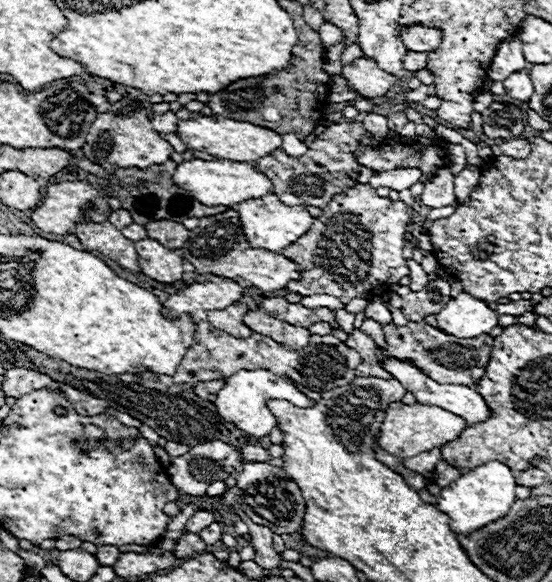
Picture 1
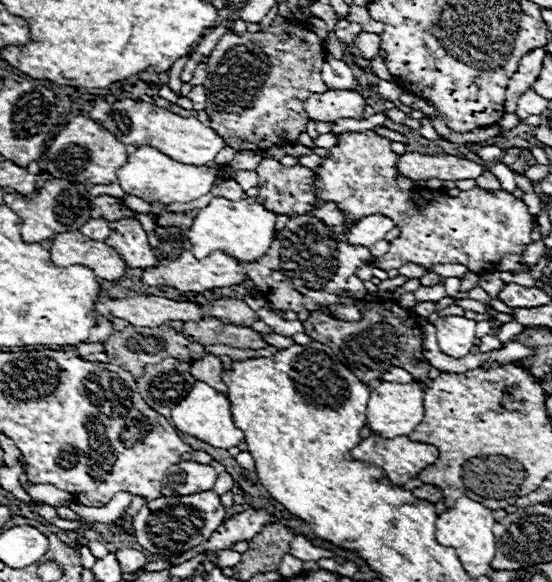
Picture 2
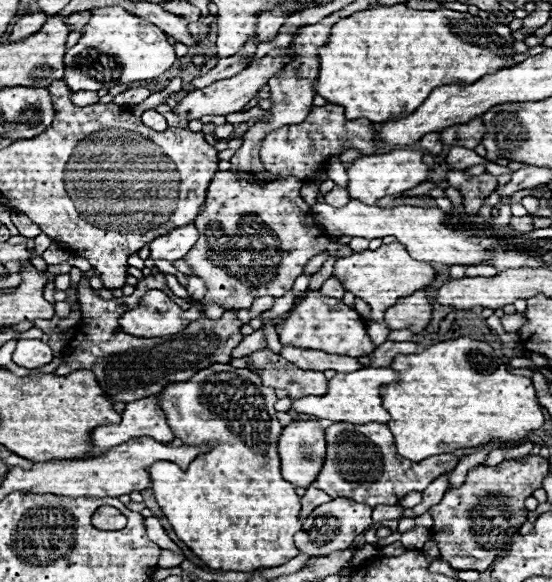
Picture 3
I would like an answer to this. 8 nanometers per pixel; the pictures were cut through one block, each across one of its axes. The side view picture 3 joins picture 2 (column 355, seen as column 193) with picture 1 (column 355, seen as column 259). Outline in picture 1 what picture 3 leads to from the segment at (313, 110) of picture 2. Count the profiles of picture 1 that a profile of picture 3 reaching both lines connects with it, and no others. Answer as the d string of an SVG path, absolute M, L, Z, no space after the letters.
M356 58L352 64L342 68L342 78L346 84L364 98L378 98L392 90L394 76L386 74L370 58Z

